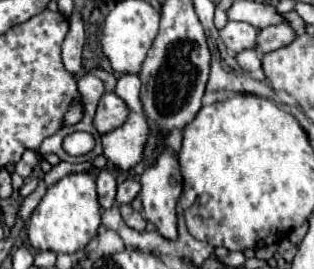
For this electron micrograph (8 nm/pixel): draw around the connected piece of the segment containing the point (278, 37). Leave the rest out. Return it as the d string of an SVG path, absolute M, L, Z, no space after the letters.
M289 24L267 26L257 36L257 50L271 52L271 50L277 50L281 46L291 44L295 38L297 38L297 34L295 34L295 30Z

